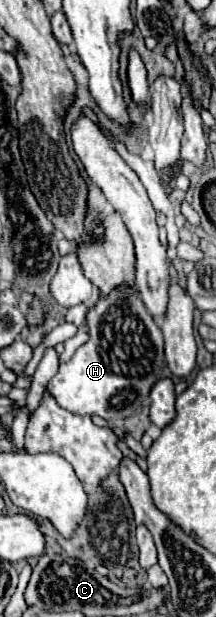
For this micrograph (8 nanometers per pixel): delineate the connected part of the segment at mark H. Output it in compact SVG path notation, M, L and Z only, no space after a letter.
M119 285L111 293L101 293L89 307L85 325L89 327L89 341L67 363L59 365L47 389L71 413L99 415L119 423L141 407L151 387L161 379L163 333L145 309L139 291L131 285Z

